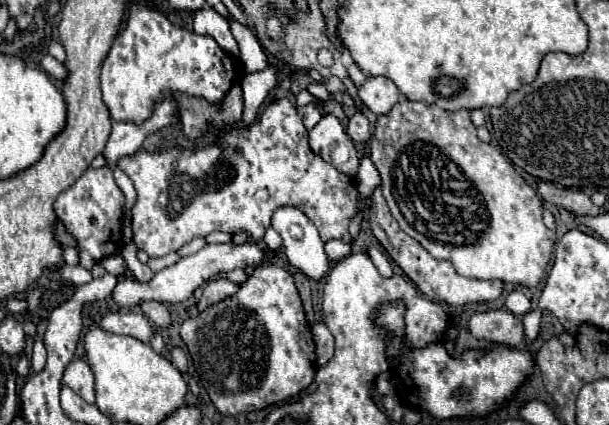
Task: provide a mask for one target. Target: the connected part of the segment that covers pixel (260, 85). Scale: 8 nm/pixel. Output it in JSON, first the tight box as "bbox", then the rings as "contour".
{"bbox":[241,67,275,127],"contour":[[[267,67],[259,73],[249,73],[243,77],[241,81],[241,87],[243,87],[243,103],[245,103],[245,111],[243,111],[243,121],[245,125],[249,127],[255,117],[257,117],[257,111],[261,107],[261,103],[265,101],[269,89],[275,87],[275,67]]]}

